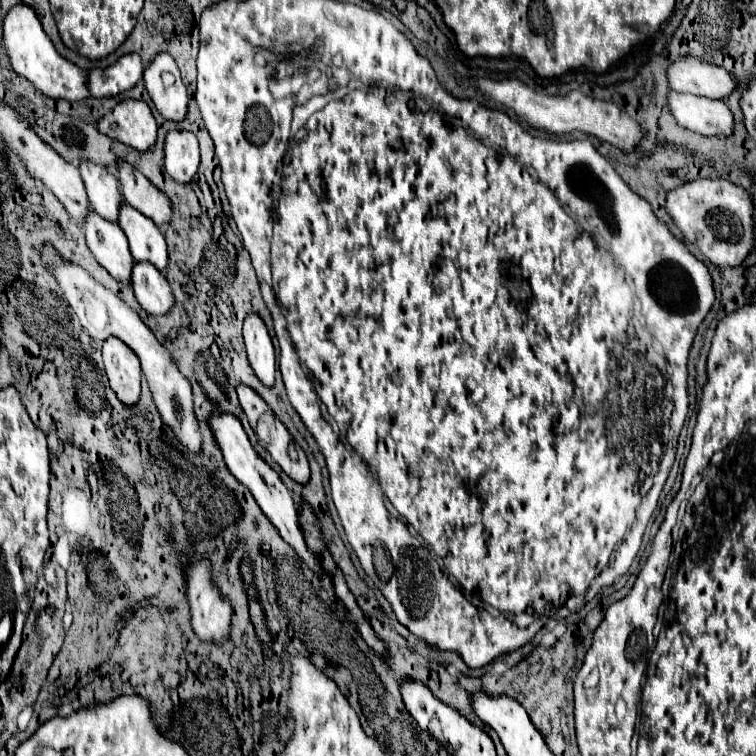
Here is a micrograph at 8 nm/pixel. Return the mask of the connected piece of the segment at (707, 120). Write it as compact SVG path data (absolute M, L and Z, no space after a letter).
M669 91L667 107L675 121L701 135L731 135L733 115L723 101Z

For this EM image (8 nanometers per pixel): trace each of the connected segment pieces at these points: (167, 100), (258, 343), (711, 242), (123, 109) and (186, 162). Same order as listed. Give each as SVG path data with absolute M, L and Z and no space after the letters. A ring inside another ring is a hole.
M159 53L155 55L155 59L145 67L143 71L143 83L145 83L145 89L149 93L149 97L153 99L157 111L165 117L165 119L171 119L171 121L183 121L185 119L185 113L187 113L187 91L185 91L185 85L181 81L181 75L179 75L179 67L177 63L173 61L173 57L169 53ZM165 73L171 73L175 77L175 83L173 85L165 85L163 83L163 75Z
M257 313L245 317L243 337L255 375L265 387L271 387L275 381L275 347L265 321L259 319Z
M695 179L691 183L683 183L681 187L667 193L665 209L685 243L697 245L703 257L717 267L741 265L741 261L749 255L753 247L753 201L743 187L737 187L727 179Z
M127 99L117 103L111 113L99 119L97 127L103 135L111 135L137 151L147 151L157 139L157 123L145 101Z
M171 129L165 137L165 167L179 183L191 183L199 167L199 143L191 131Z

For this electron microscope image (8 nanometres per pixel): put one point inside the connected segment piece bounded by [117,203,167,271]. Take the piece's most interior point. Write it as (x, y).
(146, 242)

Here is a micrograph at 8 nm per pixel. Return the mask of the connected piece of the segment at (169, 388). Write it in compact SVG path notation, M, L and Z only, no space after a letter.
M45 243L41 247L39 255L41 255L41 263L47 267L47 271L55 277L57 285L61 287L69 307L79 317L83 331L95 343L101 343L107 337L115 335L137 353L137 357L141 361L141 369L149 381L149 389L153 391L153 399L155 399L155 405L157 405L163 421L169 427L173 427L173 433L177 435L181 445L187 447L187 451L197 453L201 449L201 435L199 435L199 427L197 427L197 421L193 415L191 385L179 373L179 369L177 369L175 361L171 359L171 355L167 353L167 349L155 339L153 331L141 321L141 317L133 309L129 309L113 291L105 289L99 281L95 281L83 267L79 267L77 263L71 263L67 259L61 259L59 251L51 243Z

